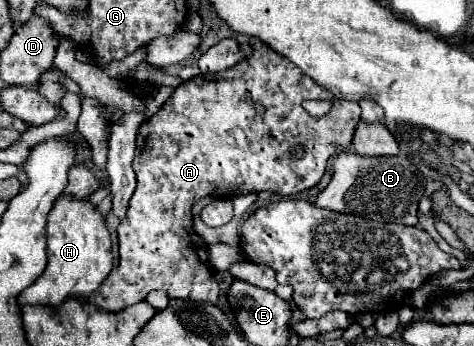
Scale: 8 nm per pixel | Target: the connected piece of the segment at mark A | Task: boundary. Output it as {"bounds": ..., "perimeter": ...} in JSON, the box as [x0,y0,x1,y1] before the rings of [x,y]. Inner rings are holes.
{"bounds":[89,39,361,311],"perimeter":[[[249,39],[249,45],[253,47],[253,53],[249,57],[245,57],[243,61],[239,61],[235,67],[229,67],[225,71],[219,73],[211,73],[211,75],[197,75],[185,83],[181,83],[175,93],[167,99],[167,103],[147,121],[143,121],[139,135],[137,135],[137,153],[133,159],[133,169],[137,175],[137,189],[129,201],[129,211],[127,217],[121,221],[121,225],[117,227],[117,235],[119,235],[119,265],[113,267],[113,271],[107,275],[107,279],[89,295],[89,303],[105,309],[105,311],[119,311],[125,309],[131,303],[143,301],[149,291],[155,289],[167,289],[169,291],[169,299],[191,299],[191,301],[205,301],[205,303],[217,303],[219,299],[219,285],[213,277],[213,271],[209,267],[209,255],[207,255],[207,245],[205,241],[195,235],[193,231],[193,215],[191,215],[191,207],[197,199],[207,197],[207,195],[215,195],[215,197],[223,197],[223,199],[233,199],[235,195],[241,193],[261,193],[261,191],[271,191],[277,195],[295,195],[303,189],[309,189],[313,185],[319,183],[319,179],[325,173],[327,161],[331,155],[335,155],[335,151],[347,151],[355,133],[355,127],[359,123],[359,115],[361,115],[361,107],[355,101],[343,101],[343,99],[335,99],[335,95],[331,95],[331,91],[327,91],[325,87],[319,87],[313,79],[307,79],[307,75],[303,75],[293,63],[287,63],[287,59],[281,59],[281,55],[275,55],[273,51],[267,49],[265,43],[261,43],[261,39]],[[305,99],[329,99],[333,103],[331,111],[319,119],[311,117],[305,109],[303,109],[303,101]]]}

